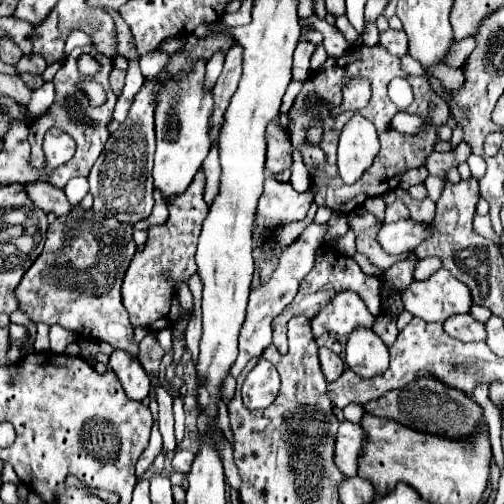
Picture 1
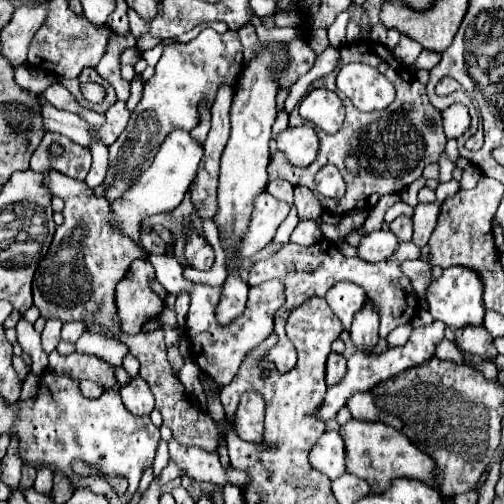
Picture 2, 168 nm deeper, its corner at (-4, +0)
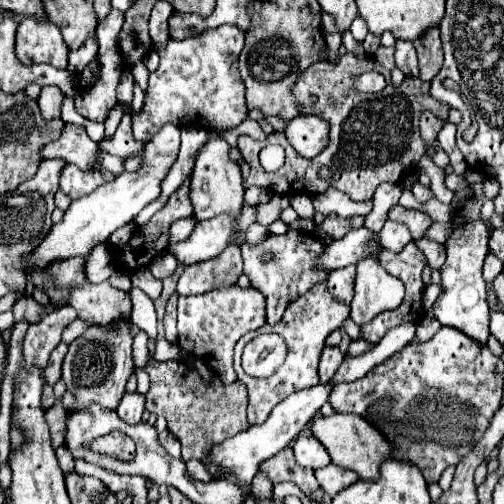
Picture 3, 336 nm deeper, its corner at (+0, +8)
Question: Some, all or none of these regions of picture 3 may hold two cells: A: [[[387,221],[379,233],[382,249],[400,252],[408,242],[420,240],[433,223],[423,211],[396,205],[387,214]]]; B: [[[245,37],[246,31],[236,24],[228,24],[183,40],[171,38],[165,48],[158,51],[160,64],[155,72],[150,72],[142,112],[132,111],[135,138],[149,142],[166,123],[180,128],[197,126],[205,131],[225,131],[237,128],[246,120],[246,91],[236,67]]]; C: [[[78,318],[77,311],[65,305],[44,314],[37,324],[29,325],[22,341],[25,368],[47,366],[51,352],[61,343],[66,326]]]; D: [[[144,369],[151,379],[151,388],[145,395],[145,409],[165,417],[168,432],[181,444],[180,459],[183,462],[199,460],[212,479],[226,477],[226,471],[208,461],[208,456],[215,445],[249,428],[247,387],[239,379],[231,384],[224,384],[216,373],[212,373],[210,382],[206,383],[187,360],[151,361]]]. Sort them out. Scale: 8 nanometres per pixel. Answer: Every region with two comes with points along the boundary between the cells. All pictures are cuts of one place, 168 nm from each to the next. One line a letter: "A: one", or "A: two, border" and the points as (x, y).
A: two, border (388, 219), (401, 222), (409, 231), (412, 240)
B: one
C: one
D: one

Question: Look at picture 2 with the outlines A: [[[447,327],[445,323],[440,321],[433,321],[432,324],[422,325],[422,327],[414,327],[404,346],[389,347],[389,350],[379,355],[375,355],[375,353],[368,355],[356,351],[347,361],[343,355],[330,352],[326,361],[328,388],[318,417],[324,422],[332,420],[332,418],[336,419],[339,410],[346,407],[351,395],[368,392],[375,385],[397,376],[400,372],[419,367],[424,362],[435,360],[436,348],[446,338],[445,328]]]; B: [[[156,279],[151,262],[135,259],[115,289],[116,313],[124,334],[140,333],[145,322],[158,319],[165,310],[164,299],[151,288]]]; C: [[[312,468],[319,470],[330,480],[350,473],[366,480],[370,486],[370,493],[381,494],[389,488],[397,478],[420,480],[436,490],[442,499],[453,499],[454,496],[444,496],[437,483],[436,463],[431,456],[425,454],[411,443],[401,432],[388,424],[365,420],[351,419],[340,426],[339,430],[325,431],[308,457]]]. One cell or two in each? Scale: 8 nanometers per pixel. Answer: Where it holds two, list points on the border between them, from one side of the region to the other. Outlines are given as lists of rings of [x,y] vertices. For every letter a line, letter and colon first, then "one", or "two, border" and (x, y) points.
A: two, border (348, 361), (344, 376), (333, 385), (328, 386)
B: one
C: two, border (340, 429), (339, 433), (343, 438), (347, 472)

